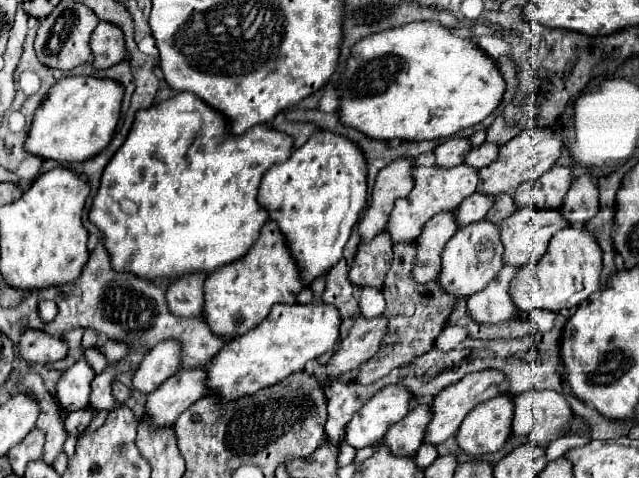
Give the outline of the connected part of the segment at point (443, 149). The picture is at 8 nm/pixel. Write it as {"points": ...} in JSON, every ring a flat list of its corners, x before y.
{"points":[[451,138,435,148,435,158,437,158,435,164,443,168,457,166,465,160,465,154,469,154,469,150,471,150,469,138]]}

